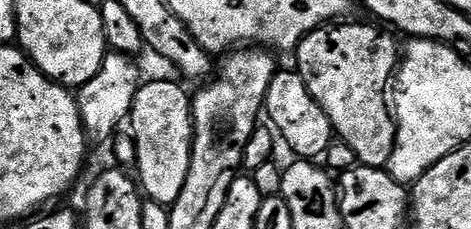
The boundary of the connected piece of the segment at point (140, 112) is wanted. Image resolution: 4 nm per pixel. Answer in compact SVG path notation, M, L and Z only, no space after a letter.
M148 81L140 86L130 114L130 136L136 142L135 176L149 202L171 207L182 195L192 154L192 103L181 82Z

